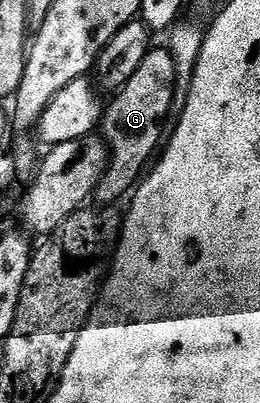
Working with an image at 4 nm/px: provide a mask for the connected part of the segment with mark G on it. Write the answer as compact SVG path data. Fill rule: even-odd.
M164 47L149 48L138 71L130 75L128 82L113 96L116 98L109 105L107 102L102 113L102 136L108 147L108 166L97 183L94 194L95 200L100 200L101 206L115 206L115 201L122 200L124 196L125 200L145 176L161 144L160 132L164 129L164 120L172 109L172 100L176 95L178 96L175 63L169 50Z

